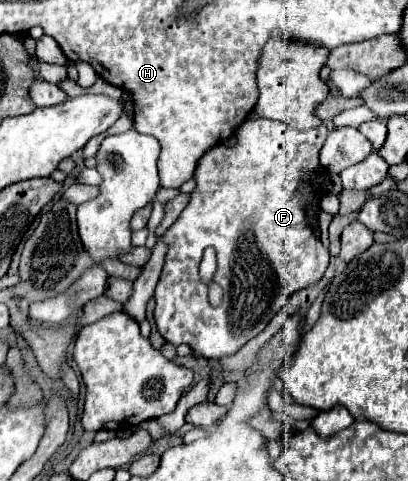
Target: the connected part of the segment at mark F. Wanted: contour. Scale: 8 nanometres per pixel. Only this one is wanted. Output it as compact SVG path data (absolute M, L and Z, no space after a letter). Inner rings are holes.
M246 120L236 132L236 144L226 148L218 144L200 158L194 178L196 190L190 196L188 206L178 220L166 230L164 242L168 242L166 264L156 286L156 310L154 320L158 332L170 344L188 344L194 356L206 360L222 360L236 354L248 340L258 336L274 314L280 312L288 300L286 292L296 292L318 282L328 266L328 248L314 236L306 222L304 206L306 194L316 190L312 176L320 172L318 152L328 136L326 126L318 126L308 132L290 128L280 120ZM212 246L218 258L218 270L214 282L222 288L222 304L210 306L208 286L198 280L198 266L204 248Z

